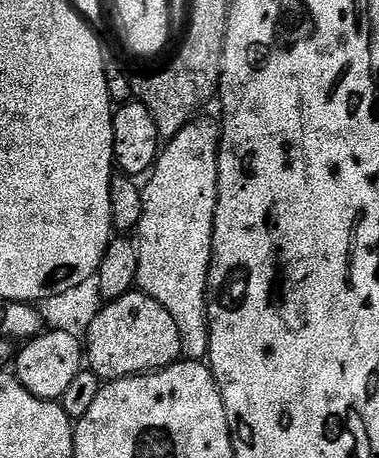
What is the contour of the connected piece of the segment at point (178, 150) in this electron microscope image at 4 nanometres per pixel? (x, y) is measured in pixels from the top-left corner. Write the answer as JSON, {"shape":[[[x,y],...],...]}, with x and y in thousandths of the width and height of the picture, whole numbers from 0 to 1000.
{"shape":[[[515,255],[504,260],[475,290],[464,290],[443,310],[420,328],[417,349],[406,356],[391,389],[375,408],[375,437],[380,439],[380,465],[369,474],[359,498],[359,537],[364,548],[364,609],[361,633],[375,635],[401,657],[433,666],[443,683],[454,683],[454,701],[464,701],[464,718],[475,718],[475,753],[480,755],[483,777],[501,788],[533,788],[554,773],[554,694],[544,690],[544,666],[549,659],[549,629],[554,622],[554,572],[565,550],[565,467],[575,445],[575,308],[580,301],[580,277],[573,266],[554,260]]]}

